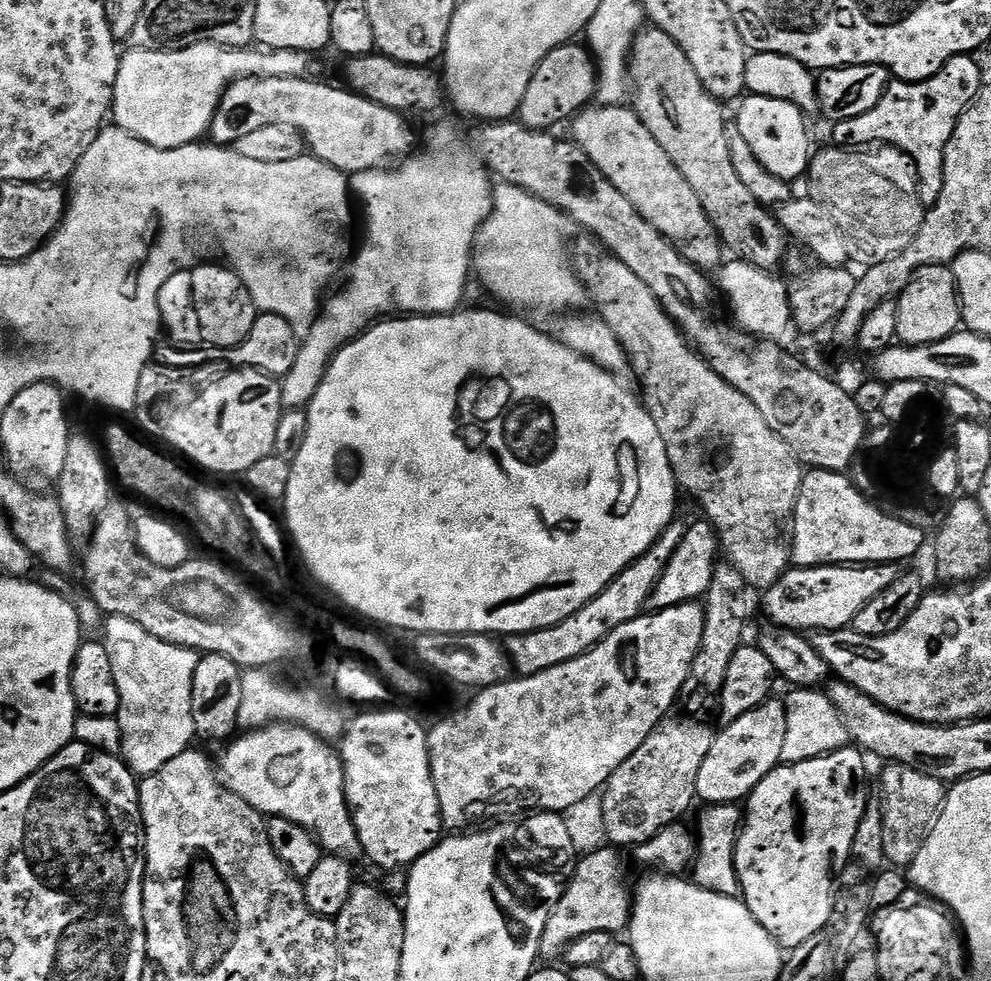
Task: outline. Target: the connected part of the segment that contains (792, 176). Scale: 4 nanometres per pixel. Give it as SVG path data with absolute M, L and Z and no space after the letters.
M748 94L739 101L740 113L734 116L738 130L742 130L742 138L754 150L754 158L774 174L774 178L782 178L789 182L799 180L807 173L808 161L814 155L814 147L808 141L808 124L805 113L798 105L778 98Z

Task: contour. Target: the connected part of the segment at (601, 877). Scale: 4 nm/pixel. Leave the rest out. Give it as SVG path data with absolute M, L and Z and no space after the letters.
M603 847L589 856L579 857L558 906L554 906L550 914L550 922L546 922L546 930L542 930L541 957L563 957L568 947L578 938L582 938L582 934L595 932L619 934L627 929L632 919L634 892L630 884L628 888L628 872L620 861L621 853L615 847Z

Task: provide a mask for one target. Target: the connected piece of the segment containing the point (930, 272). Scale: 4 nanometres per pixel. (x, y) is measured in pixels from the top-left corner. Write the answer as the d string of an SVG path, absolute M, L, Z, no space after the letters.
M946 264L922 266L910 278L906 290L896 300L898 330L896 339L901 345L917 348L923 344L942 342L962 328L960 295L951 267Z

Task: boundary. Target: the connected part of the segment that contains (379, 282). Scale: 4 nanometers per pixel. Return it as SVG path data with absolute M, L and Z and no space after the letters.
M444 124L429 130L428 149L419 152L409 155L395 166L366 170L351 177L351 191L359 207L360 204L364 207L364 228L368 231L368 241L351 261L352 273L348 276L348 285L321 307L314 326L300 341L294 370L280 380L285 409L307 409L314 394L318 394L318 386L333 356L381 318L389 314L439 316L445 312L455 312L465 303L464 291L468 288L468 276L470 280L472 272L472 243L492 213L494 180L483 160L465 141L464 144L460 141L454 129Z

